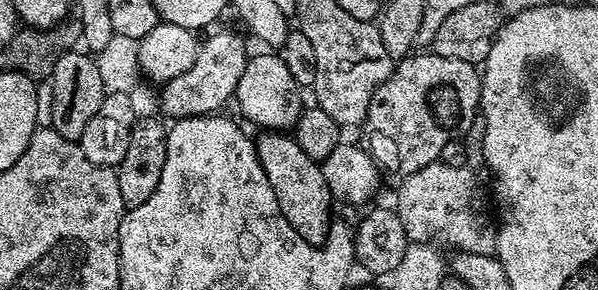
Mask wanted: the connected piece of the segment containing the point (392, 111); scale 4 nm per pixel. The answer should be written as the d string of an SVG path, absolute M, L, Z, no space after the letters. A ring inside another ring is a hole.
M433 51L418 52L401 58L395 64L390 77L380 83L380 87L372 95L372 103L368 107L364 122L365 148L374 158L379 170L386 172L387 169L388 172L395 173L395 178L398 179L412 175L420 171L420 167L428 167L439 160L444 147L448 147L450 141L459 140L472 127L482 104L482 79L475 66L460 59L448 59Z

